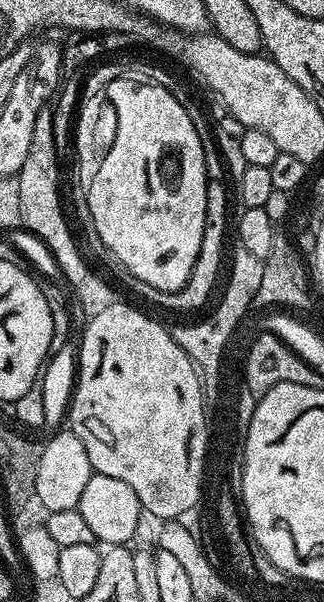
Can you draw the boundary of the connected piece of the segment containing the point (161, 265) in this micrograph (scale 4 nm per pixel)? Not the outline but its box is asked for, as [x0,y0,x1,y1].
[87,76,211,291]

